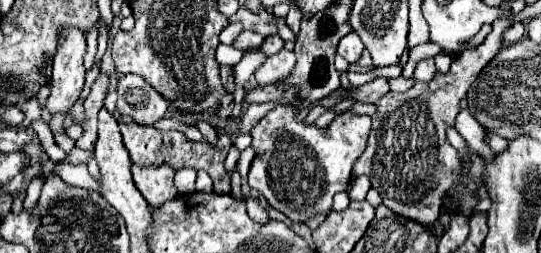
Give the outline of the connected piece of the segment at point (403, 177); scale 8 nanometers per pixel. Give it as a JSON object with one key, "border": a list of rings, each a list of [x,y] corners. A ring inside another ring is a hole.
{"border":[[[503,18],[493,22],[493,32],[485,38],[485,42],[479,44],[475,50],[465,50],[465,52],[461,52],[461,56],[453,58],[451,70],[447,74],[439,74],[437,72],[431,82],[415,82],[415,86],[409,88],[403,94],[387,92],[385,96],[381,96],[375,102],[377,112],[371,116],[373,126],[371,126],[371,132],[369,132],[367,148],[363,150],[359,160],[355,162],[351,180],[355,180],[361,174],[369,176],[373,188],[379,192],[383,204],[389,210],[393,210],[393,212],[397,212],[397,214],[401,214],[405,218],[411,218],[411,220],[415,220],[415,222],[419,222],[423,226],[431,226],[439,218],[439,214],[441,214],[441,206],[443,206],[443,200],[445,200],[447,192],[453,188],[453,184],[461,176],[461,160],[459,160],[455,148],[447,142],[445,132],[447,132],[449,126],[455,124],[455,116],[461,110],[459,102],[465,98],[467,90],[471,88],[471,84],[479,76],[479,72],[483,70],[483,66],[499,52],[499,48],[501,48],[501,34],[509,26],[511,24],[505,22]]]}

